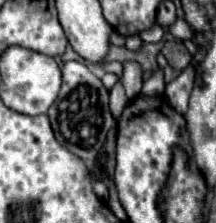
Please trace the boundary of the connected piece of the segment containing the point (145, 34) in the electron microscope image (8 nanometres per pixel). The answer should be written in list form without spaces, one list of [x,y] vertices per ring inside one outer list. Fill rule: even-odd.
[[[155,23],[150,29],[142,31],[139,36],[143,42],[157,43],[162,39],[164,31],[160,25]]]

